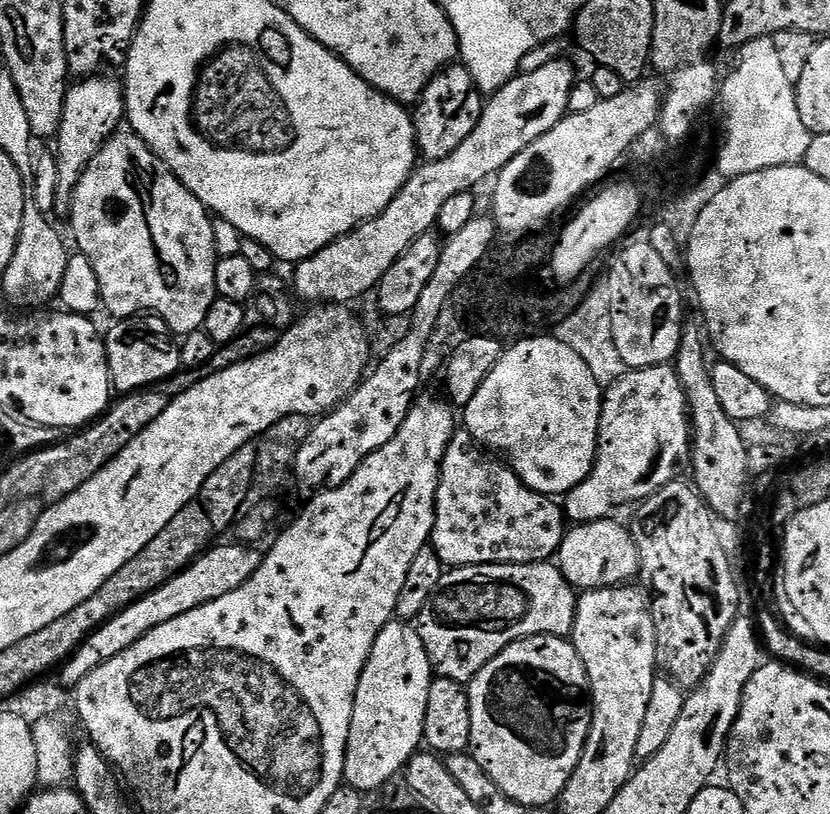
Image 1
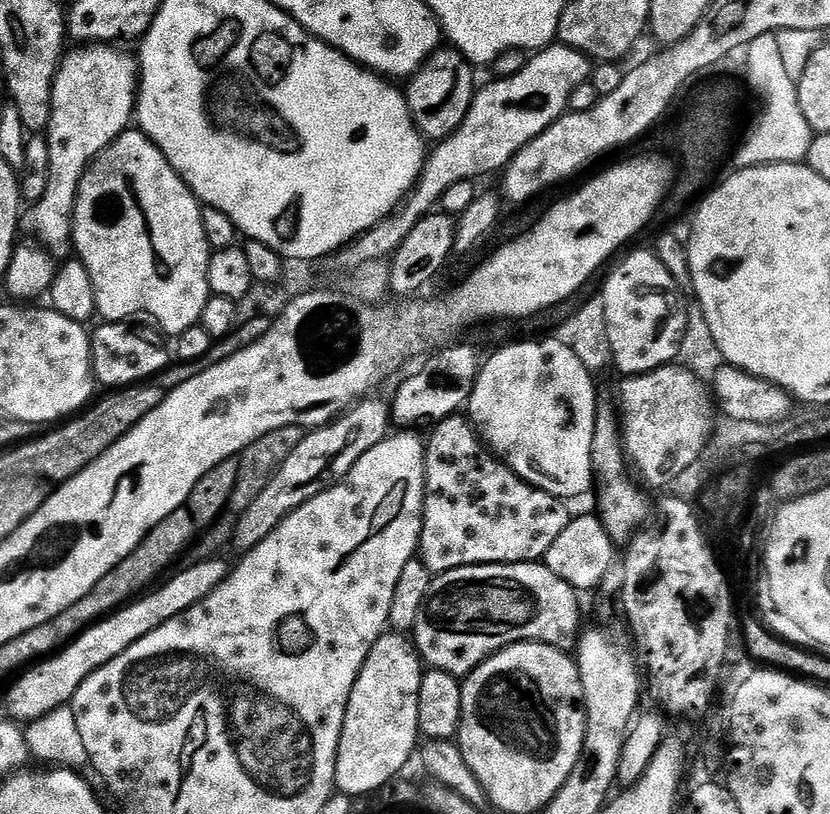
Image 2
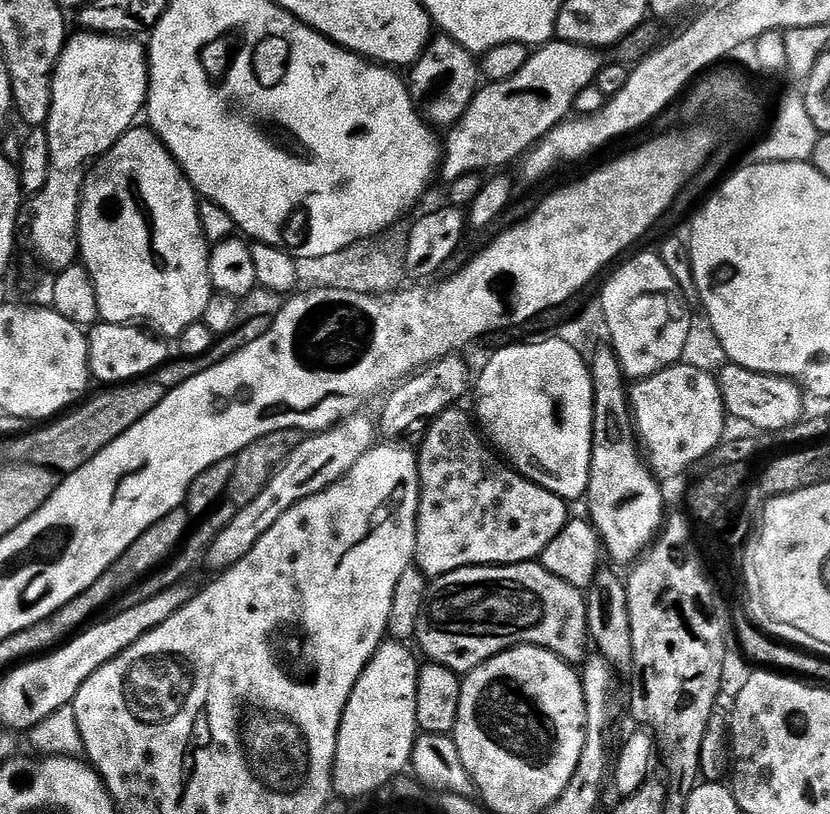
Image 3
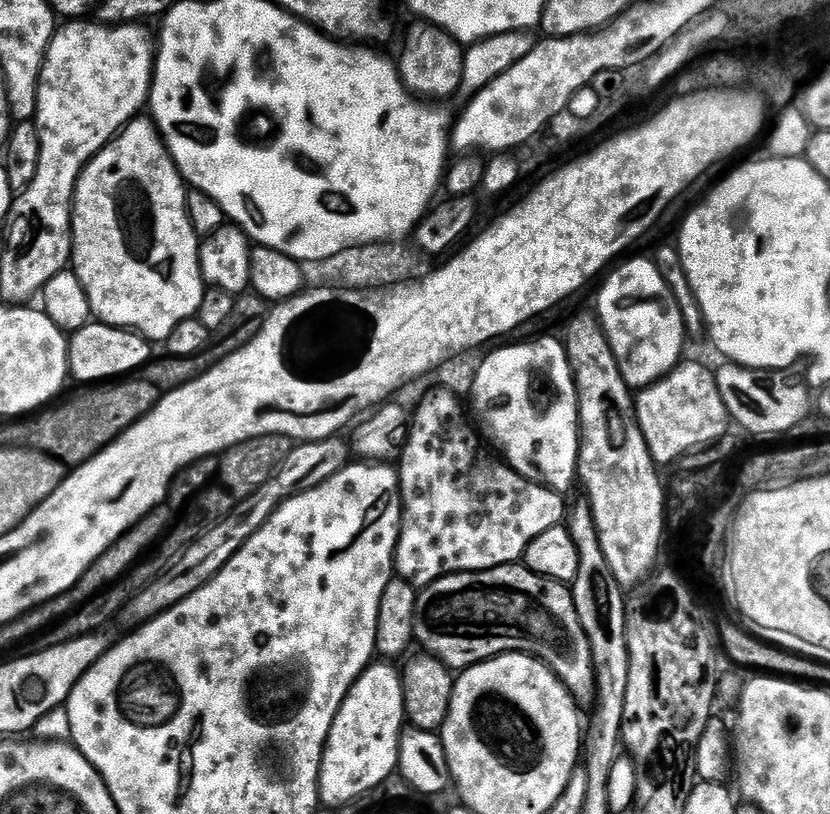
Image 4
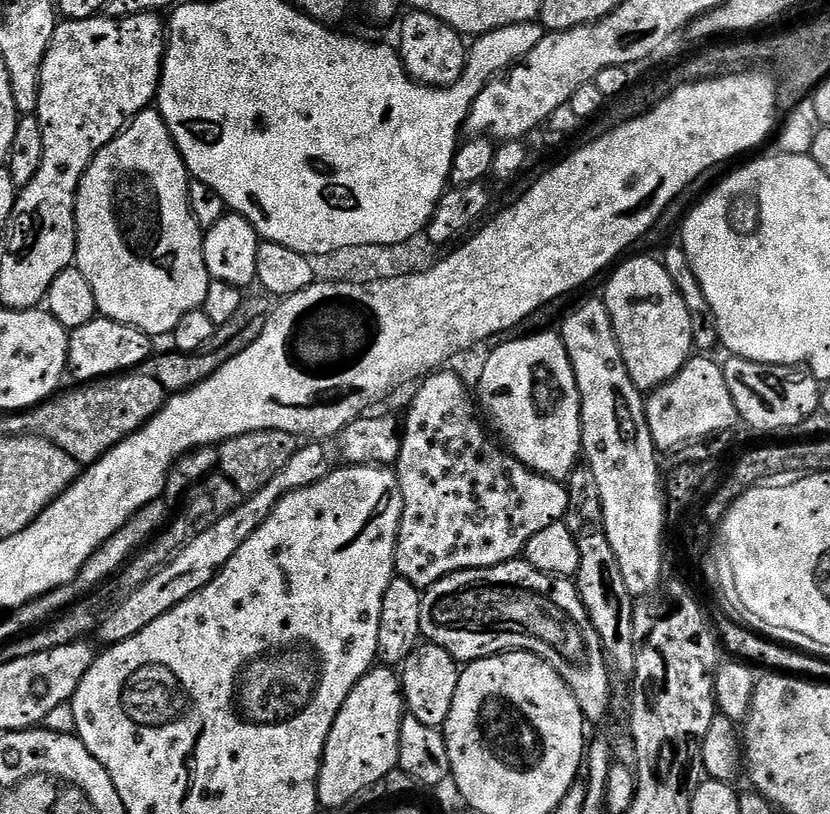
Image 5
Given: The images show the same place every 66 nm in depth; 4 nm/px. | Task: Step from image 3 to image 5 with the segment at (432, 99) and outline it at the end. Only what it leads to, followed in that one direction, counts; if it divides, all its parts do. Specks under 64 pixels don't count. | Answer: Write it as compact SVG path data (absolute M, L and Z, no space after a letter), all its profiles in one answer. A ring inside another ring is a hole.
M415 10L409 13L408 17L405 15L399 21L400 44L398 43L400 60L404 63L408 75L420 84L427 84L429 88L448 88L458 82L468 65L470 55L465 37L446 22L442 22L442 18L434 18L434 14Z

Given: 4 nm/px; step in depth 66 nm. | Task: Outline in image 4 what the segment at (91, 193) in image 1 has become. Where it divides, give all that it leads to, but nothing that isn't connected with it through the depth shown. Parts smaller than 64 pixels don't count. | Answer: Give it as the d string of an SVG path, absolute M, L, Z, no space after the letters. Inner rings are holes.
M137 118L125 124L120 135L111 140L100 153L92 158L89 164L84 165L84 173L76 183L76 193L72 199L72 259L70 261L71 271L82 282L86 290L86 298L90 298L93 317L99 323L109 324L115 328L127 328L135 330L141 336L147 336L149 341L167 341L170 334L174 334L174 326L178 322L193 319L199 313L202 306L202 298L206 291L202 266L200 265L201 237L197 236L194 226L188 217L188 193L184 178L176 169L175 162L164 145L164 138L160 129L148 118Z

